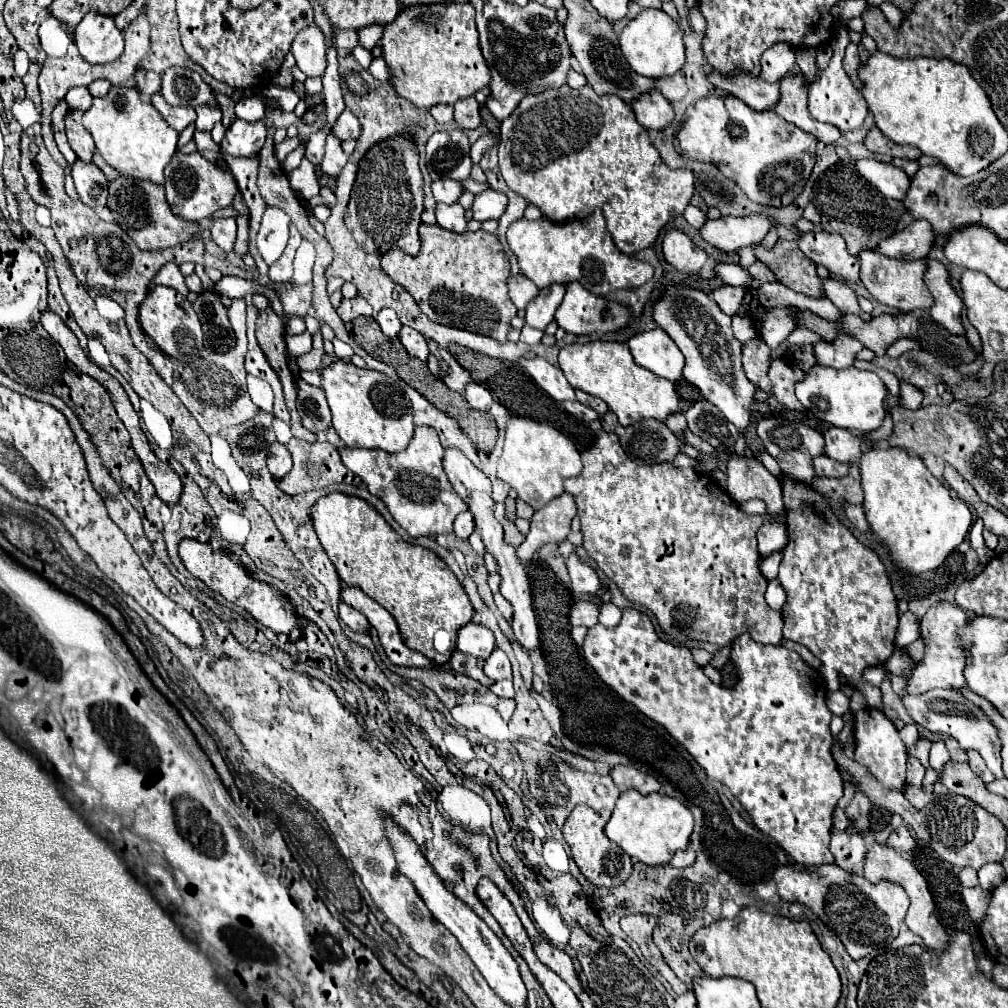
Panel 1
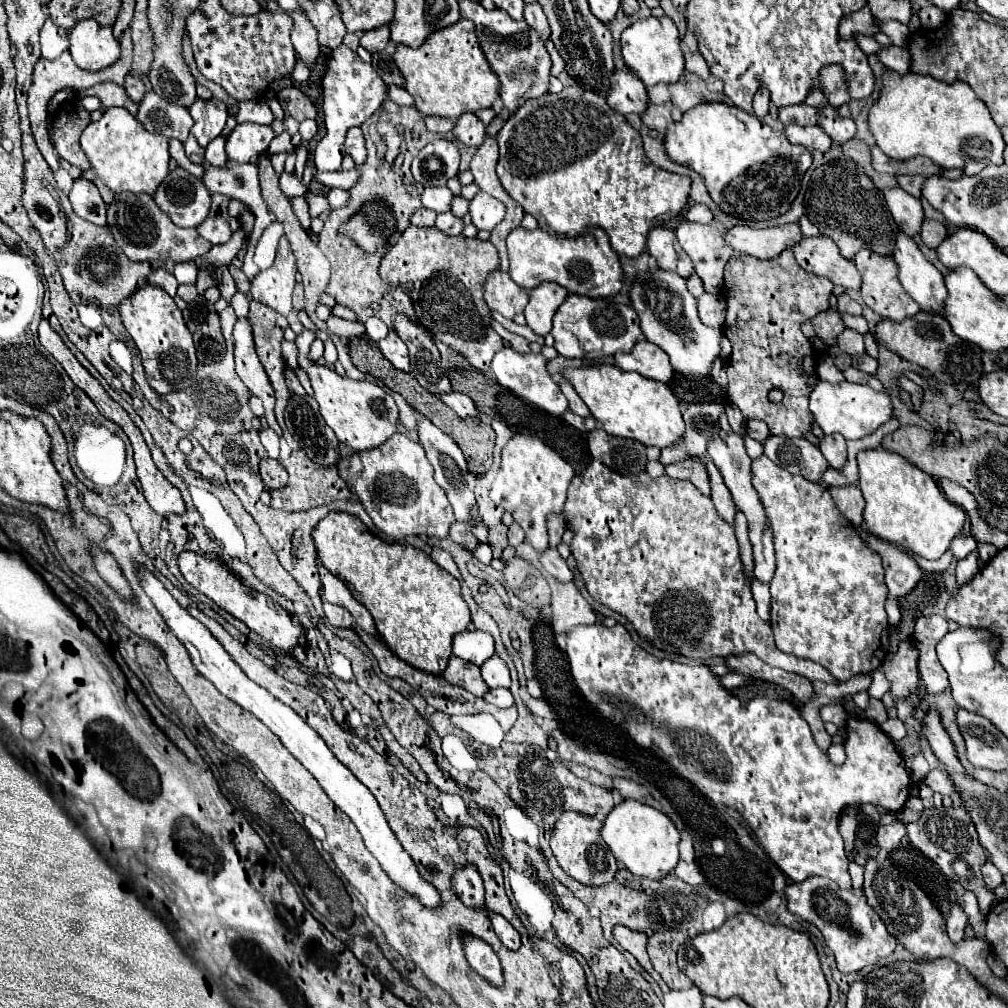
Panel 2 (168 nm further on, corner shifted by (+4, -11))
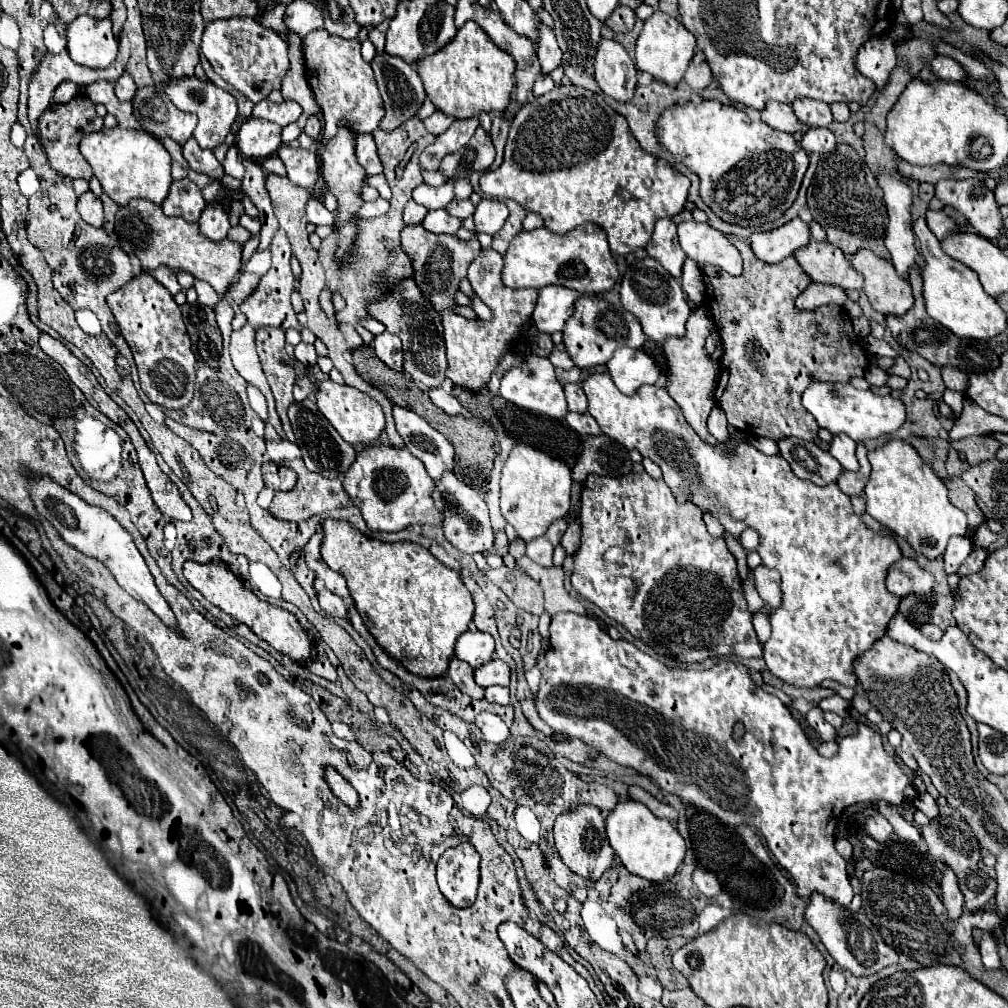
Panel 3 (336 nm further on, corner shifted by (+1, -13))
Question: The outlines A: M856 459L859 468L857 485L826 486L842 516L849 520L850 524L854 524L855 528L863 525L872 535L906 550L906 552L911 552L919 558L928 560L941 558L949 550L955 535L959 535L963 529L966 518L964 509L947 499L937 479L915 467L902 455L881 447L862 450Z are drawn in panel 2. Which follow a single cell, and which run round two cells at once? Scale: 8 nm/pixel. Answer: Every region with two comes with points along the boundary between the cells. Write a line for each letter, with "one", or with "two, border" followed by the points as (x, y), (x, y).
A: two, border (857, 485), (863, 500), (861, 514), (863, 524)

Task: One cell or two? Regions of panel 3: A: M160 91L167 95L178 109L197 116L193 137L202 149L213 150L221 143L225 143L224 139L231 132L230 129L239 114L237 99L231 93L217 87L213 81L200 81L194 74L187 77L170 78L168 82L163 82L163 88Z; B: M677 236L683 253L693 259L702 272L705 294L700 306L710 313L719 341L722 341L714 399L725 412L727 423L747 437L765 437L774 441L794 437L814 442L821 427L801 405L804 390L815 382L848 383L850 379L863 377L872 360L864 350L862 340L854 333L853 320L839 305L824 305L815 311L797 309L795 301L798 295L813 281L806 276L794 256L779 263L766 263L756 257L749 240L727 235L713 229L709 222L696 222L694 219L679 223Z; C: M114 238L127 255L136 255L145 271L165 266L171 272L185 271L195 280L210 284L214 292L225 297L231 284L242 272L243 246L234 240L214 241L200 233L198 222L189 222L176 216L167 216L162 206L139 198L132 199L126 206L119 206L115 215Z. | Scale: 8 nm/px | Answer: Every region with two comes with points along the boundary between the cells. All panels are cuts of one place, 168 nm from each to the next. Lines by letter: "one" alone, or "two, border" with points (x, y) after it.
A: one
B: two, border (728, 235), (726, 238), (742, 259), (741, 272), (733, 275), (713, 264), (699, 265)
C: one

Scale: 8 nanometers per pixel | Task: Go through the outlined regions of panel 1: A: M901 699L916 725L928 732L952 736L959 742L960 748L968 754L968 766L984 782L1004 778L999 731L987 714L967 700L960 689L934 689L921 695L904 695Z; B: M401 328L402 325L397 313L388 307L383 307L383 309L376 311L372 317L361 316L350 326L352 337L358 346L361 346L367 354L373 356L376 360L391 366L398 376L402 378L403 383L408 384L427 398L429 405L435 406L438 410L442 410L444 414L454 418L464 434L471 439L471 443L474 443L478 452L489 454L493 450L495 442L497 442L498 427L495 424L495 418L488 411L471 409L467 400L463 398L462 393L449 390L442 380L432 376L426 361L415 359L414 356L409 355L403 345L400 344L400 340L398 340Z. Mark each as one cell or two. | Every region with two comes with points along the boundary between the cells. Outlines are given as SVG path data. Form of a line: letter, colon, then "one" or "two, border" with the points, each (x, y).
A: two, border (967, 752), (975, 750), (995, 778)
B: two, border (373, 316), (380, 330), (385, 335), (389, 338), (397, 338)

